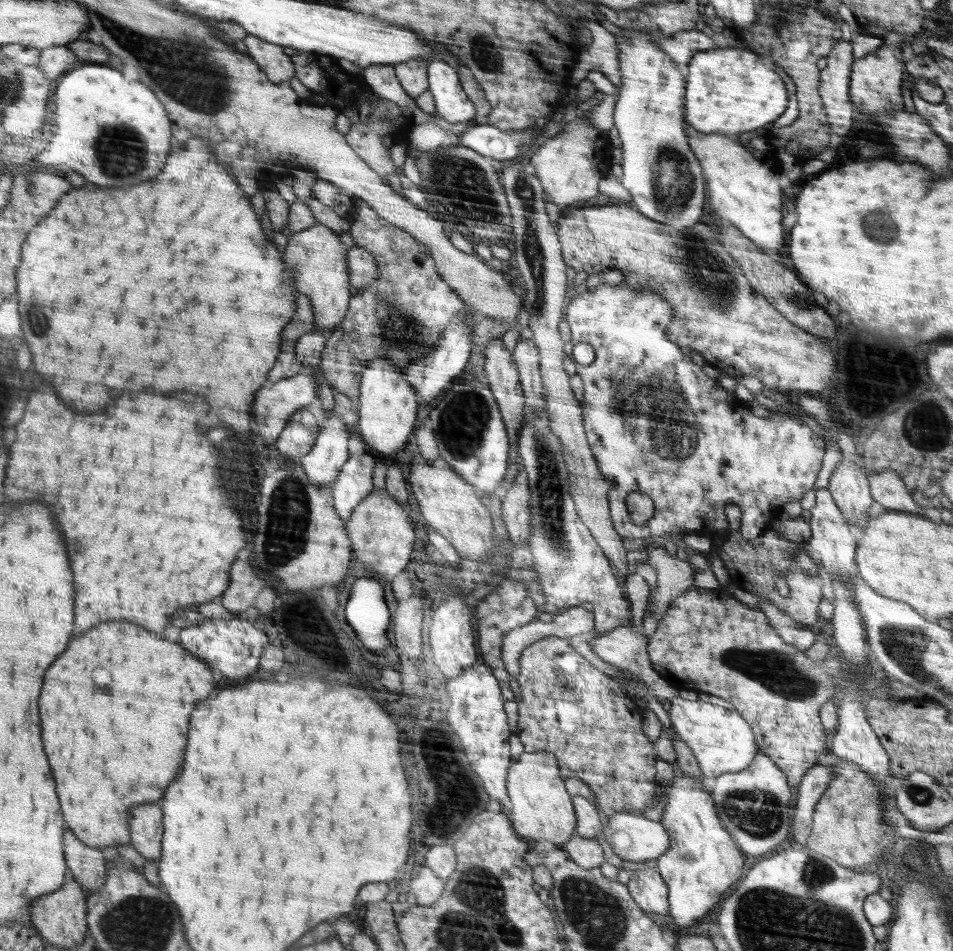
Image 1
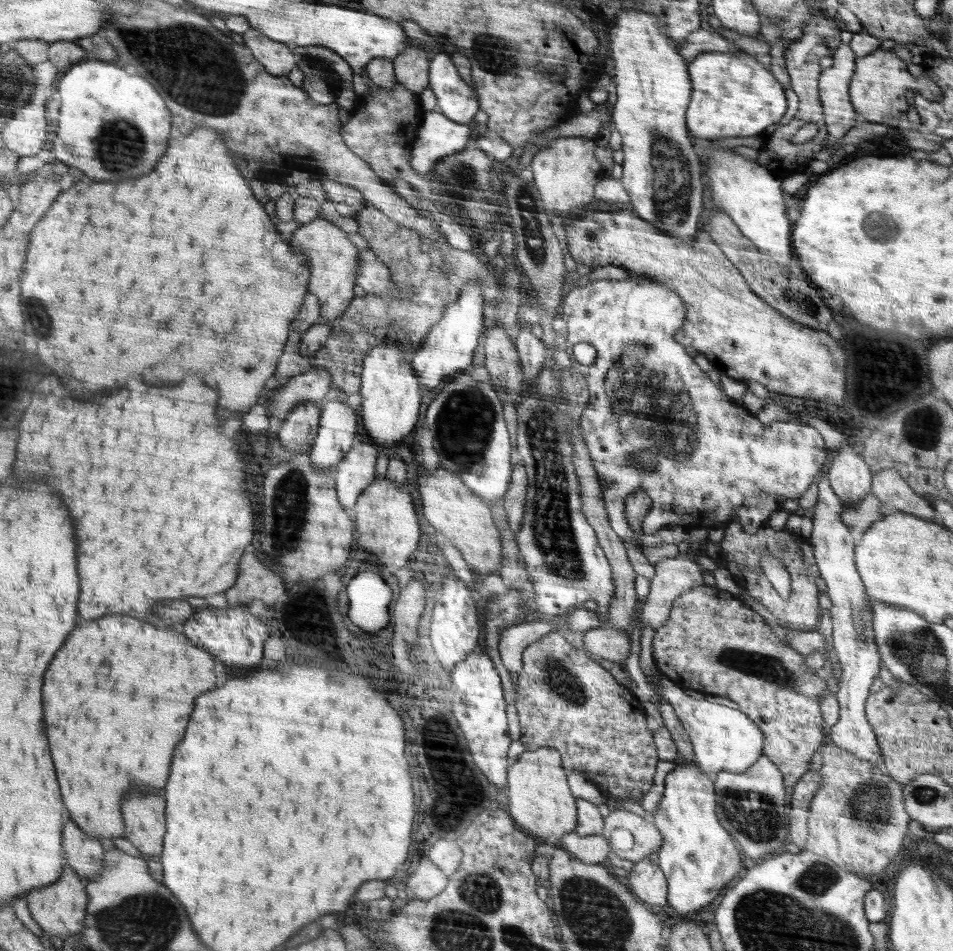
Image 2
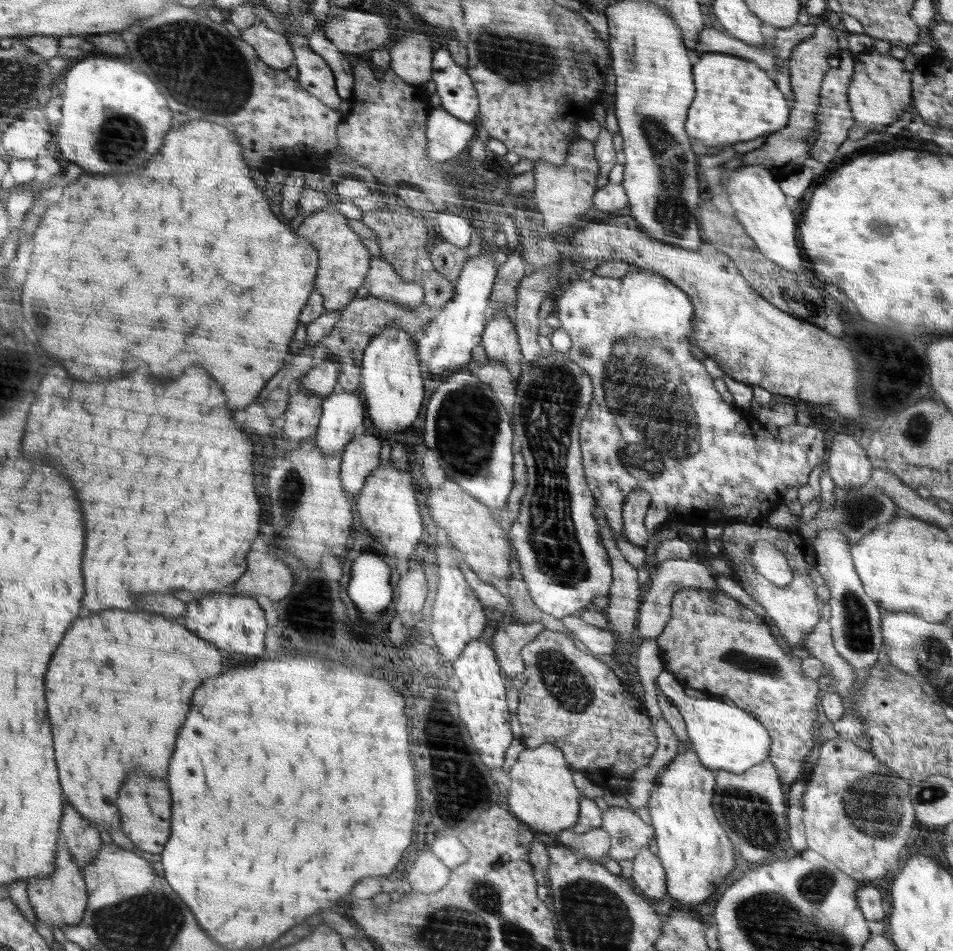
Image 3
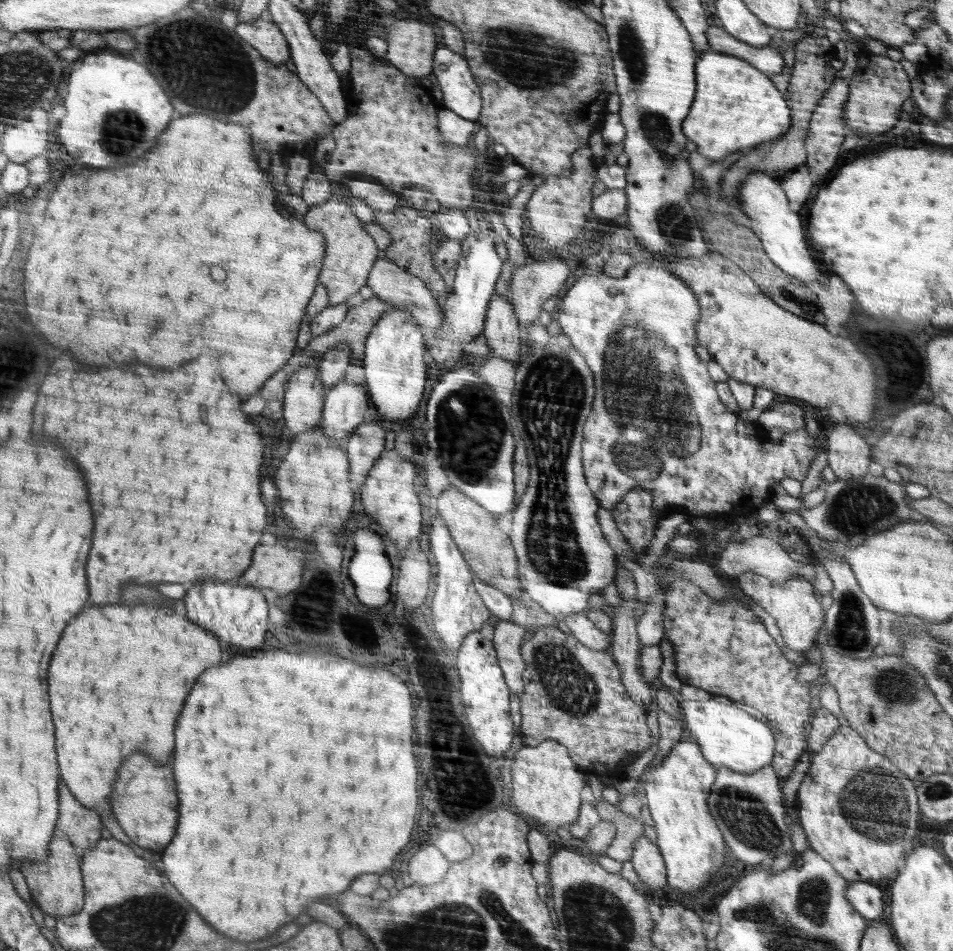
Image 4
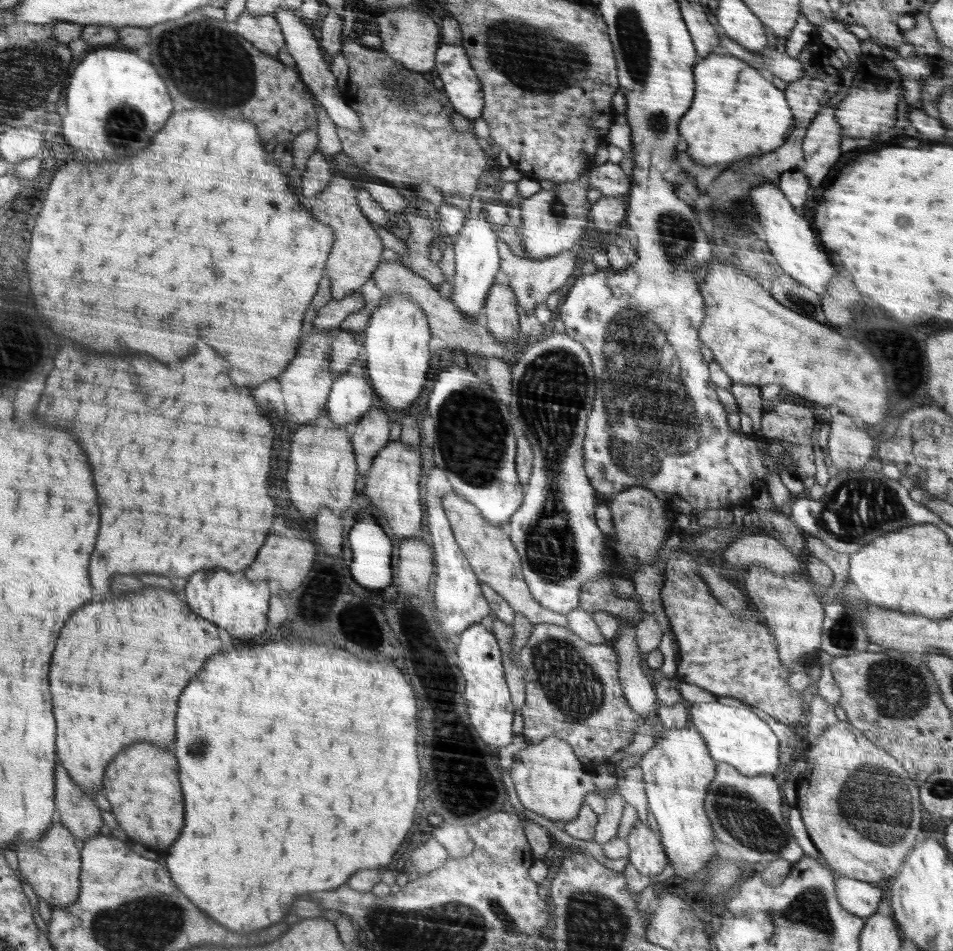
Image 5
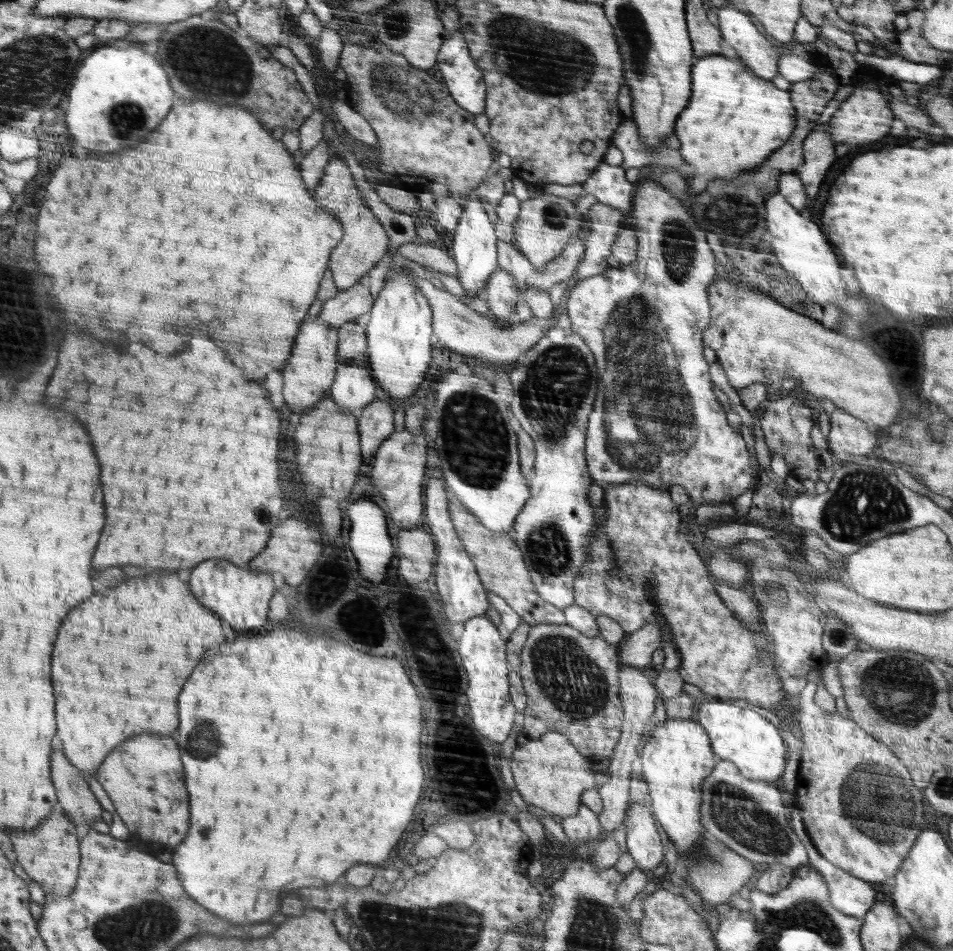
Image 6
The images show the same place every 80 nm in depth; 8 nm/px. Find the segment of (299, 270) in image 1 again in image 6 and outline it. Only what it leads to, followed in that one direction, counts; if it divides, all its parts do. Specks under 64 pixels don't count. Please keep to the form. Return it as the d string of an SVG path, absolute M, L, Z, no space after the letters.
M340 154L332 155L314 195L325 210L329 210L331 214L336 214L337 218L340 218L341 225L344 227L345 234L341 238L341 244L334 248L328 267L337 290L346 290L357 285L361 278L366 277L388 252L389 236L363 201L358 187L354 184L352 173Z

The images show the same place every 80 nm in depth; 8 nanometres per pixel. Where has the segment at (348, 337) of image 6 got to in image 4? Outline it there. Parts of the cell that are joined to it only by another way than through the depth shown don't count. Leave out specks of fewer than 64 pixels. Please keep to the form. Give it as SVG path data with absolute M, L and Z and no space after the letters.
M336 345L321 359L318 379L328 388L345 378L346 370L353 360L352 346Z

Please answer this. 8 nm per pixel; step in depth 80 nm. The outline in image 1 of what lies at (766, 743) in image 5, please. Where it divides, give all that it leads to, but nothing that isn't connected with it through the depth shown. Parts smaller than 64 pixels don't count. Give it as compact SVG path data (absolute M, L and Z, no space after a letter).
M679 695L668 701L670 708L667 713L671 726L690 750L693 750L703 777L707 780L712 781L726 772L740 772L756 758L759 746L749 722L741 714L699 699L682 699Z

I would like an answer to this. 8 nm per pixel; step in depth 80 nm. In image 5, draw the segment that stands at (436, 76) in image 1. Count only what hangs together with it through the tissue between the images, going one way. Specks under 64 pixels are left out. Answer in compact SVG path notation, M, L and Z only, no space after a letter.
M443 43L437 52L438 83L449 96L455 112L474 121L484 110L482 83L461 44Z

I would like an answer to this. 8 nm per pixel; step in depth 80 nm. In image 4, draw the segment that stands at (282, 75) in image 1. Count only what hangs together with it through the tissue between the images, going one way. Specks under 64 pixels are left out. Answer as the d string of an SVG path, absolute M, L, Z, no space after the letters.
M260 17L252 22L240 22L236 26L237 35L250 43L270 62L285 64L291 58L287 40L273 21Z

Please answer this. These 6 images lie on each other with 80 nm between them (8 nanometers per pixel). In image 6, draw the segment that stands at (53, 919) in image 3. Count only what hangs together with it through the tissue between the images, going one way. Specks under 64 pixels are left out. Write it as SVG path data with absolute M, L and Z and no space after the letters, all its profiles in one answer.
M54 810L40 826L34 829L8 830L10 842L17 856L17 863L34 882L37 882L45 894L66 896L77 885L78 866L81 866L78 852L78 836L74 824L68 822L66 811Z

